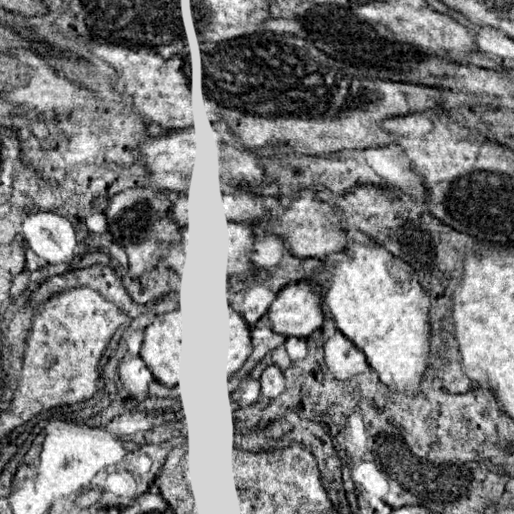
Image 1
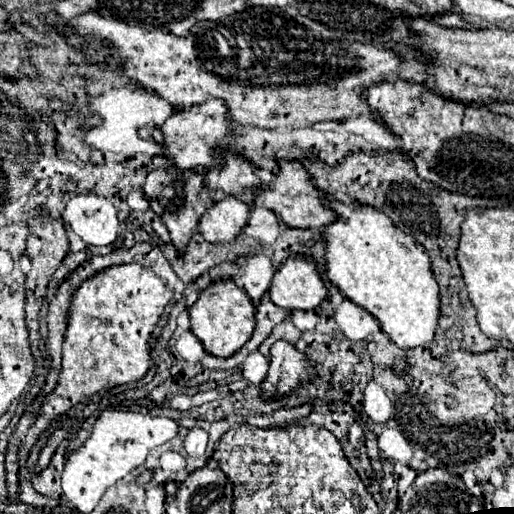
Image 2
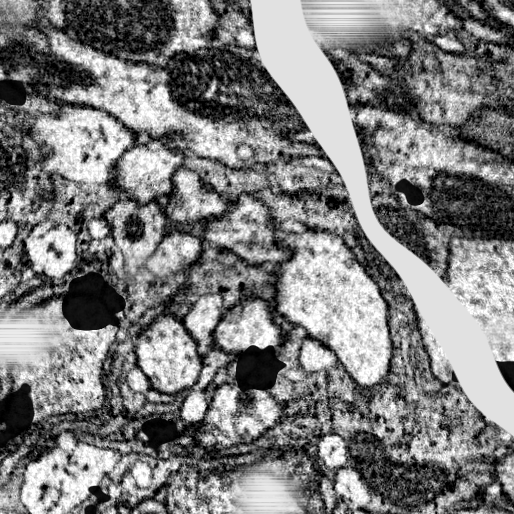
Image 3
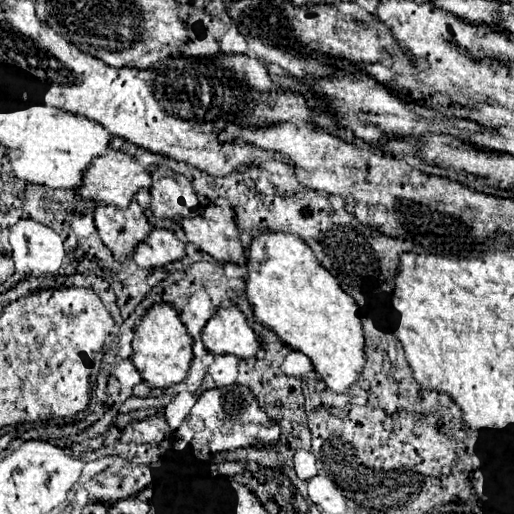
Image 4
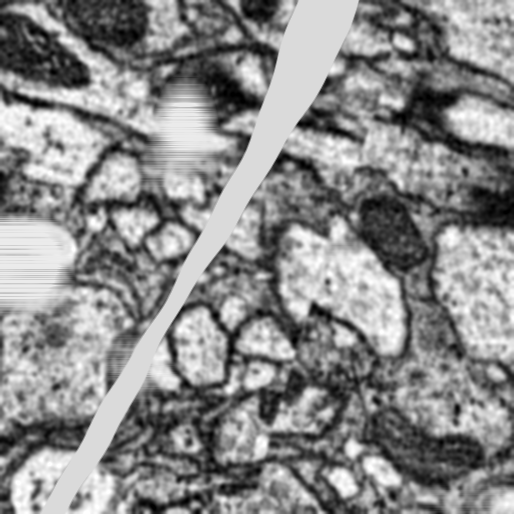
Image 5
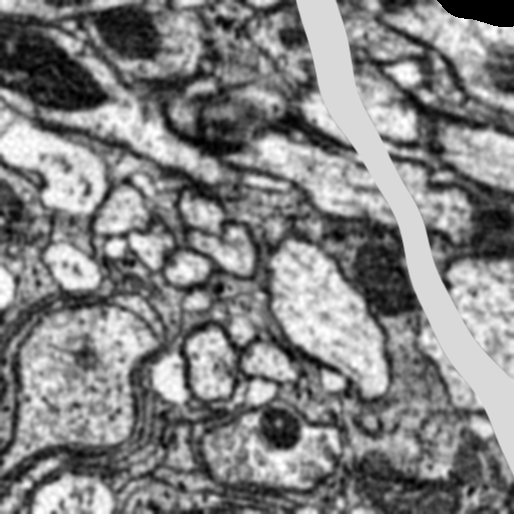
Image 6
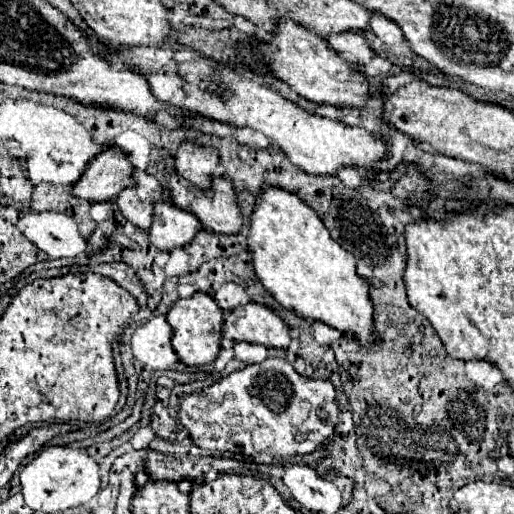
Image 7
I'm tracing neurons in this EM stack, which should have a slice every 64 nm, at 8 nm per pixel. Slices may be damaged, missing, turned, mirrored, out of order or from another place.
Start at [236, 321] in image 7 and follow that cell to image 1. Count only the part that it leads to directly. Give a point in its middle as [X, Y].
[297, 311]

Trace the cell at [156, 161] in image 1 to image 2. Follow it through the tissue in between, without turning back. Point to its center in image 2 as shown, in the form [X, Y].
[190, 137]

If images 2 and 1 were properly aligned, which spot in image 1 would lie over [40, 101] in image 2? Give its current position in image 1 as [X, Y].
[6, 117]

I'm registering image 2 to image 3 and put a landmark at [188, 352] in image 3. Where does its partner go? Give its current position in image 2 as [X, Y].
[243, 309]

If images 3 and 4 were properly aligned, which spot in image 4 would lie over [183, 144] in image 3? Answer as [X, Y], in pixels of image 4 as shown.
[166, 148]

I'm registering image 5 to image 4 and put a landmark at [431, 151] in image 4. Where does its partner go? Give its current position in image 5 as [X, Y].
[473, 124]

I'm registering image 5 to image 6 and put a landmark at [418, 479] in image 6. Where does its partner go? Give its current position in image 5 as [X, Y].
[436, 427]

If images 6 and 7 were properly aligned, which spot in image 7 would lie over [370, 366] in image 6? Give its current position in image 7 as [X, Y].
[365, 323]

